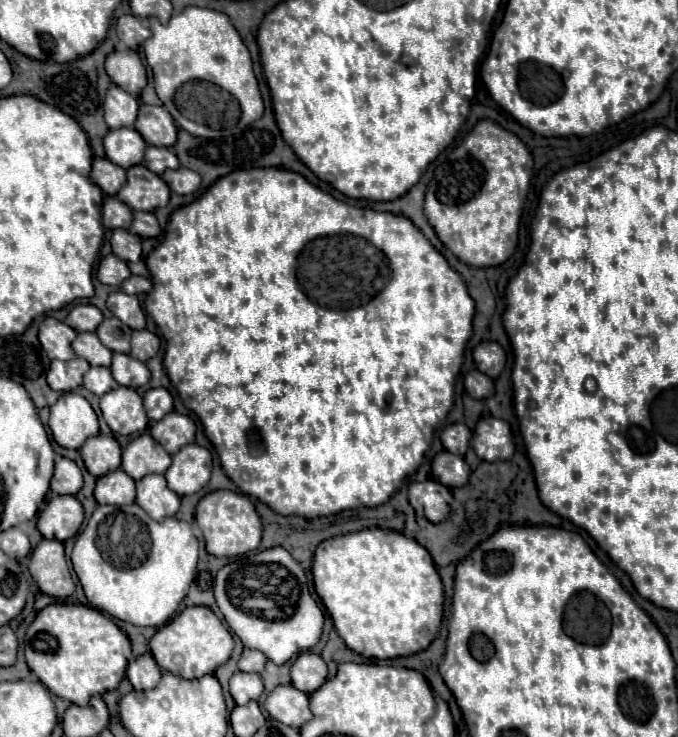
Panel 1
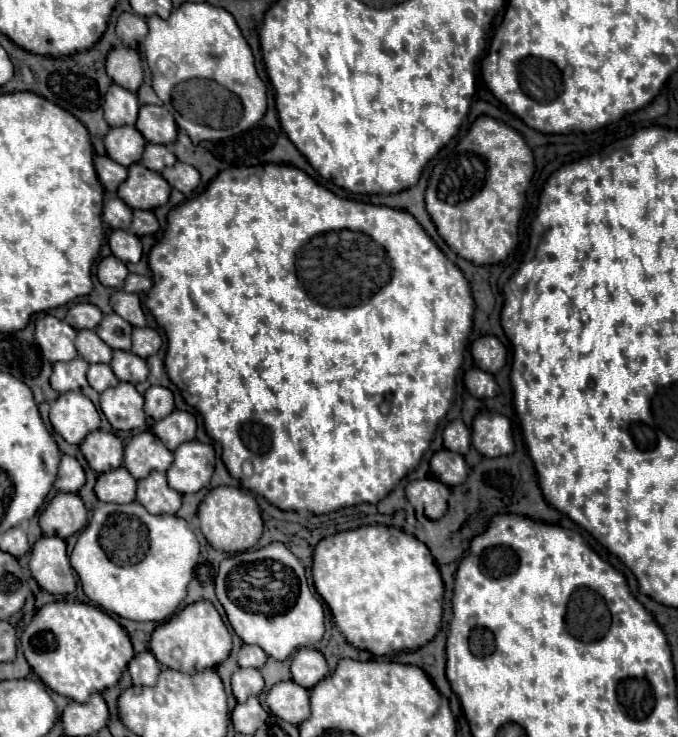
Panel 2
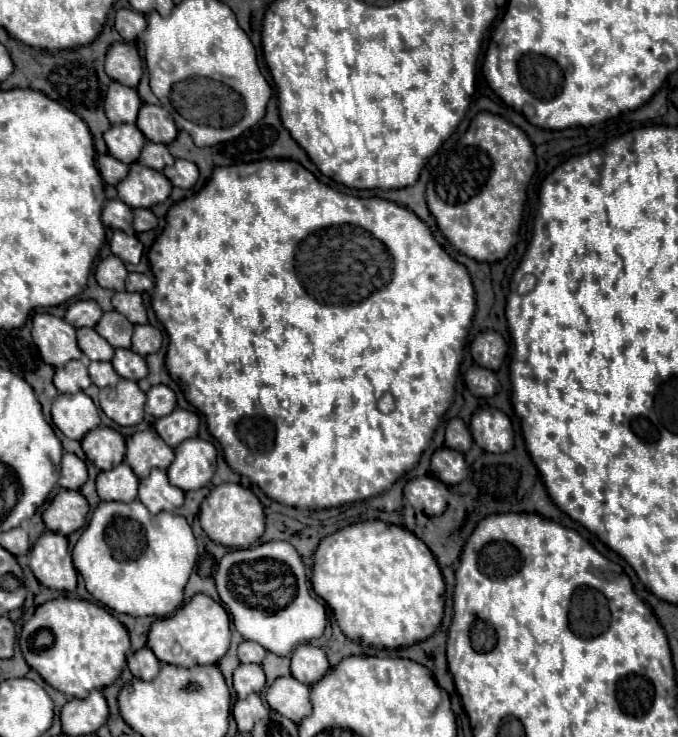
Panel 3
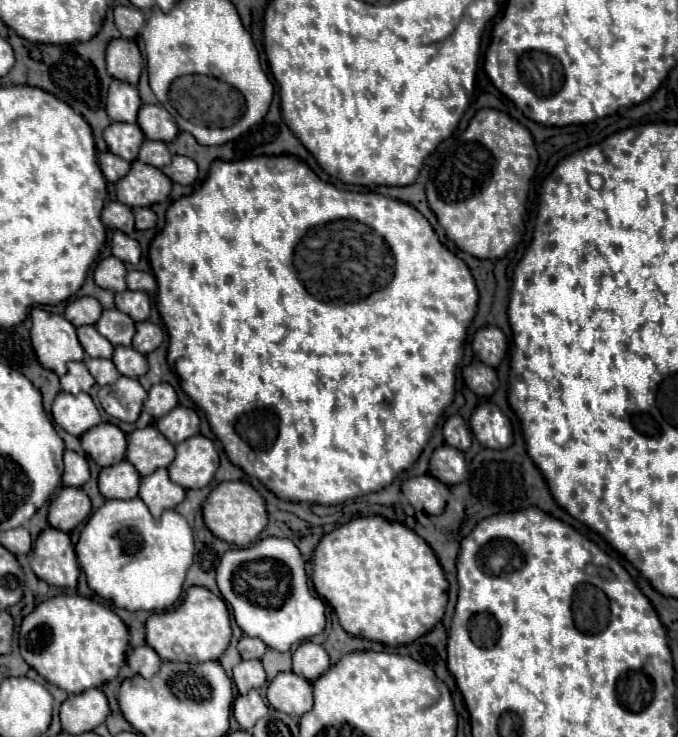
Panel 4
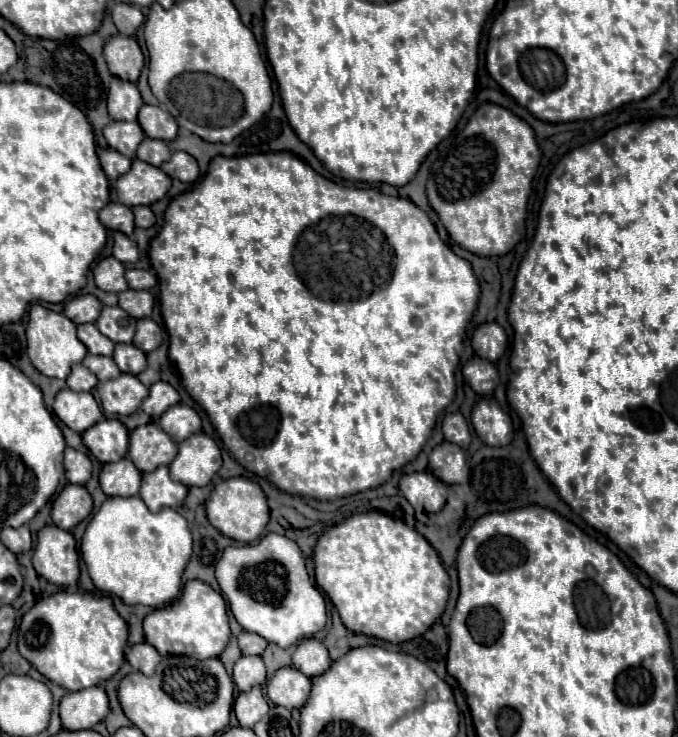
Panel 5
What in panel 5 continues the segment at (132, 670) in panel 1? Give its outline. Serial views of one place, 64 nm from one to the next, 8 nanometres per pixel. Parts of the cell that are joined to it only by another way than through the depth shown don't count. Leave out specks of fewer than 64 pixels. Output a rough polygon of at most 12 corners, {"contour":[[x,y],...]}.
{"contour":[[148,642],[126,646],[134,670],[150,676],[160,654]]}

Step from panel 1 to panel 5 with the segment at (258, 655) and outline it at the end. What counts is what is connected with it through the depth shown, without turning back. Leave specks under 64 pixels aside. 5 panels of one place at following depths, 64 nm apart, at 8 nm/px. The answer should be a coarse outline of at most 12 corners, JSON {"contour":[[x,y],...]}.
{"contour":[[242,632],[238,646],[244,656],[262,654],[268,642],[254,632]]}

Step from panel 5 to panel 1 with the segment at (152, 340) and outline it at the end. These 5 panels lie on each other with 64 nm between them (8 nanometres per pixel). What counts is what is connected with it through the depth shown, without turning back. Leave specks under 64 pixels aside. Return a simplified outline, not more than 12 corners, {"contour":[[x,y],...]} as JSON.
{"contour":[[150,330],[132,332],[130,354],[142,362],[156,356],[160,338]]}

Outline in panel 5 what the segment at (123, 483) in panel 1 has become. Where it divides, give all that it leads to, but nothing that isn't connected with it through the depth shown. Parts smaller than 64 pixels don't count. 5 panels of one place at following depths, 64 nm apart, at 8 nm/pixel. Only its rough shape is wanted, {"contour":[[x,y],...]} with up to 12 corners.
{"contour":[[130,458],[104,464],[106,496],[136,496],[142,472]]}

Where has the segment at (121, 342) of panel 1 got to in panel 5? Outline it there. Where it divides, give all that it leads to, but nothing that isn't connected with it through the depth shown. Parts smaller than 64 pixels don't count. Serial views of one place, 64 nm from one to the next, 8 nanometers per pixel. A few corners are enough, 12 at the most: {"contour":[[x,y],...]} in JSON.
{"contour":[[104,306],[96,326],[112,342],[132,342],[136,320]]}

